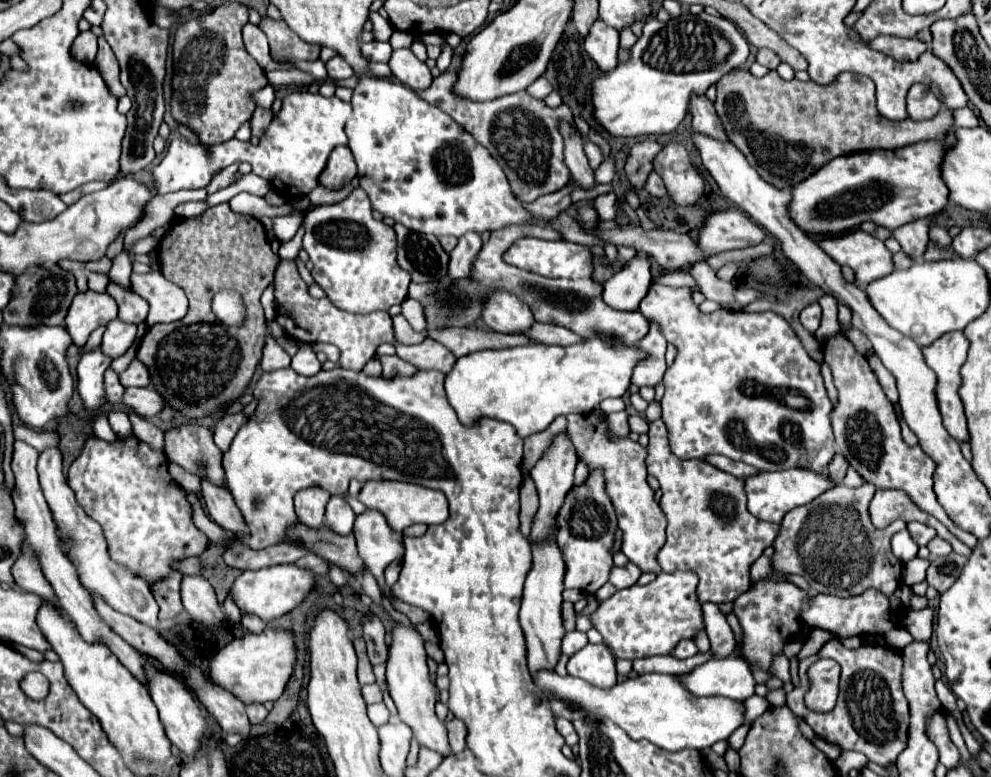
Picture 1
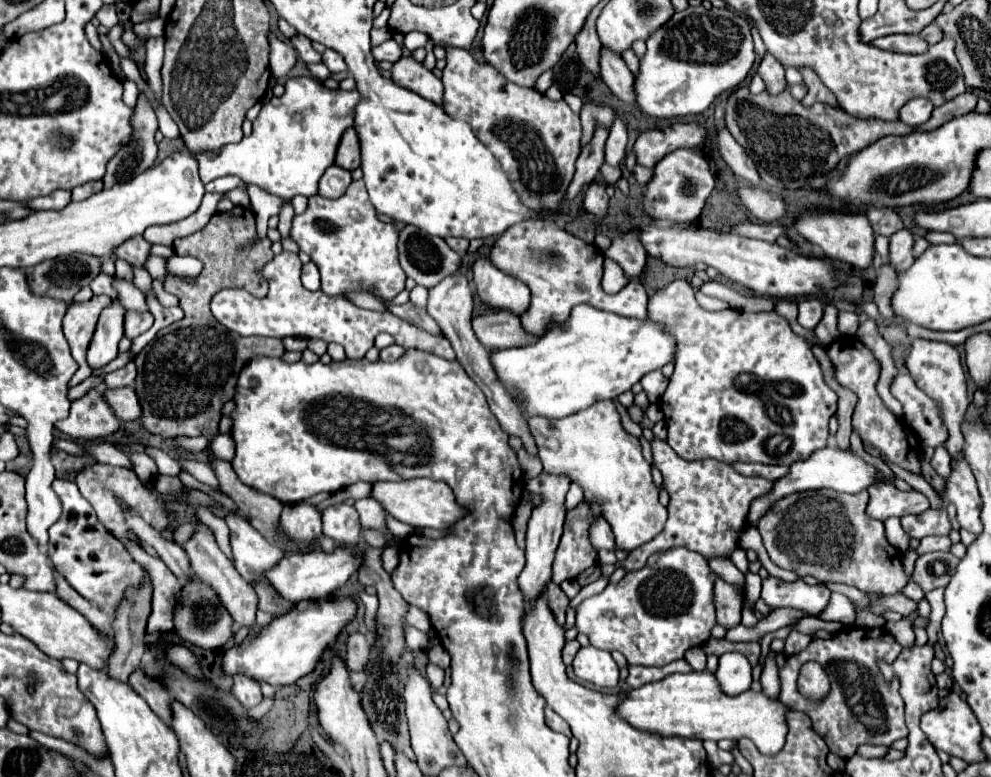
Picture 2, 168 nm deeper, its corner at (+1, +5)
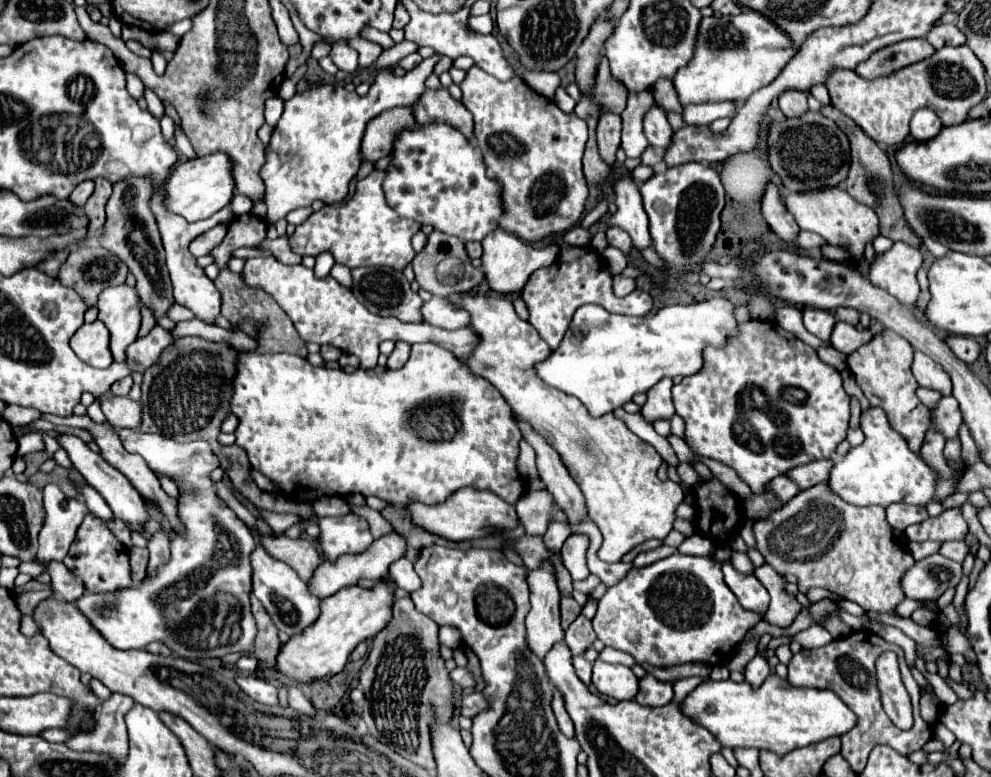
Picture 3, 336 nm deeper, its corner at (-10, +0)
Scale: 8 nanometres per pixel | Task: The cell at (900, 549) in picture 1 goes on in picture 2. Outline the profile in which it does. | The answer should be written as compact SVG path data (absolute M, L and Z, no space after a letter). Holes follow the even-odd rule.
M889 518L885 522L885 530L887 530L887 540L901 552L905 552L909 548L909 536L905 534L899 518Z

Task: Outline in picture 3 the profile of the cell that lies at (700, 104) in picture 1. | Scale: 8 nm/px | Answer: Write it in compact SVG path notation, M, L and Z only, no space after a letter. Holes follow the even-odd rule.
M770 181L766 185L766 191L762 195L762 215L766 219L766 223L770 225L770 229L782 237L788 245L794 245L794 239L800 231L800 227L796 225L794 217L790 215L790 211L784 205L784 195L780 193L778 185L774 181Z

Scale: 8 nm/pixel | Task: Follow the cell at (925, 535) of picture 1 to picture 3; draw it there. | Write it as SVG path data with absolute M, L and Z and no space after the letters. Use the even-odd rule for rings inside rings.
M944 509L938 517L906 527L904 533L908 541L964 541L968 525L960 509Z

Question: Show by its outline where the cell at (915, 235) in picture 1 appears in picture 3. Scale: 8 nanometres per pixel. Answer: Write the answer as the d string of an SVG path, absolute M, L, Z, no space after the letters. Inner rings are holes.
M894 243L888 253L878 255L878 259L870 265L868 279L876 287L886 289L900 303L912 305L920 295L916 283L916 271L920 265L922 255L916 247L906 243Z

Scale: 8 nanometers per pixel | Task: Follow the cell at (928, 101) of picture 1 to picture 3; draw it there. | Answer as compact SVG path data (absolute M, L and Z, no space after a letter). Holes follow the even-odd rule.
M918 109L912 115L912 121L910 121L910 137L912 139L916 139L916 141L932 139L940 133L940 129L942 129L942 123L936 117L936 113L932 113L932 109Z

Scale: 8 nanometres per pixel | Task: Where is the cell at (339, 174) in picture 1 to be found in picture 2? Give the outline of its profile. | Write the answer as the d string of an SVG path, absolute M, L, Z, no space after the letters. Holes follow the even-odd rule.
M353 126L341 138L335 164L345 168L345 170L355 170L361 166L361 146L359 146L357 130Z

